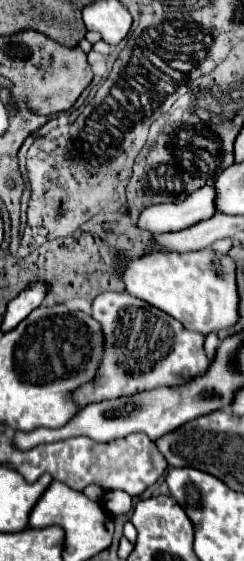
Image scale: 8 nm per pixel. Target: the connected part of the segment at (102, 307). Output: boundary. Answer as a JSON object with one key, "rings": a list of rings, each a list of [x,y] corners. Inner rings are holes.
{"rings":[[[103,292],[93,300],[91,316],[103,330],[103,358],[95,378],[71,394],[77,408],[95,402],[155,390],[159,386],[183,386],[207,370],[209,362],[203,350],[205,336],[183,328],[175,318],[151,304],[121,292]]]}

